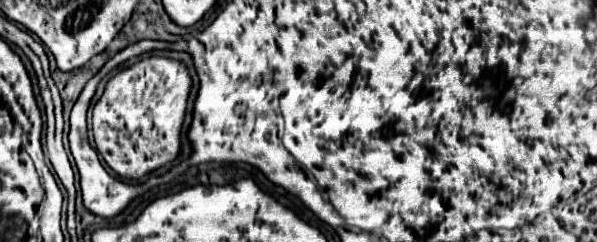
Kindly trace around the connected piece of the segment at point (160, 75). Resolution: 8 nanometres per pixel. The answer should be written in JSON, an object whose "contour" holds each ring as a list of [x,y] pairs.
{"contour":[[[145,56],[133,66],[117,72],[105,86],[103,96],[93,108],[93,138],[97,152],[107,166],[123,180],[139,180],[149,172],[177,160],[181,154],[181,128],[191,94],[191,76],[181,60],[165,56]]]}

